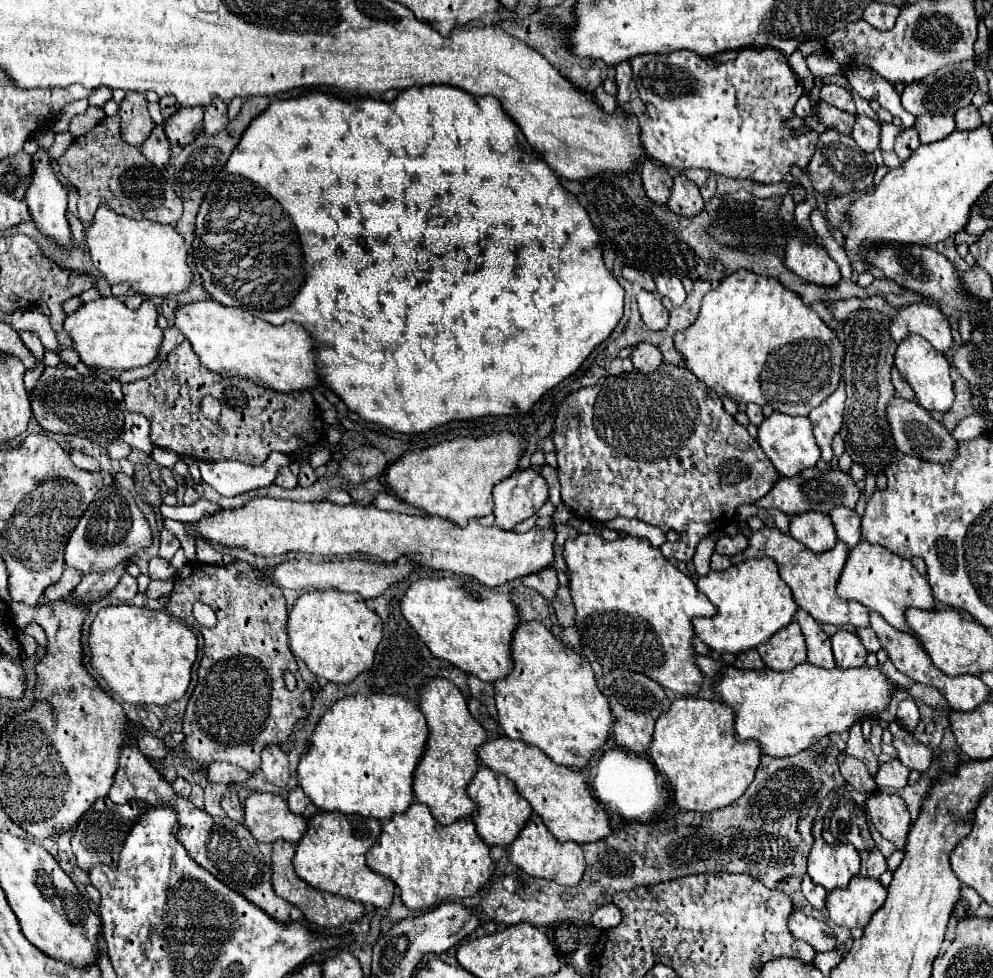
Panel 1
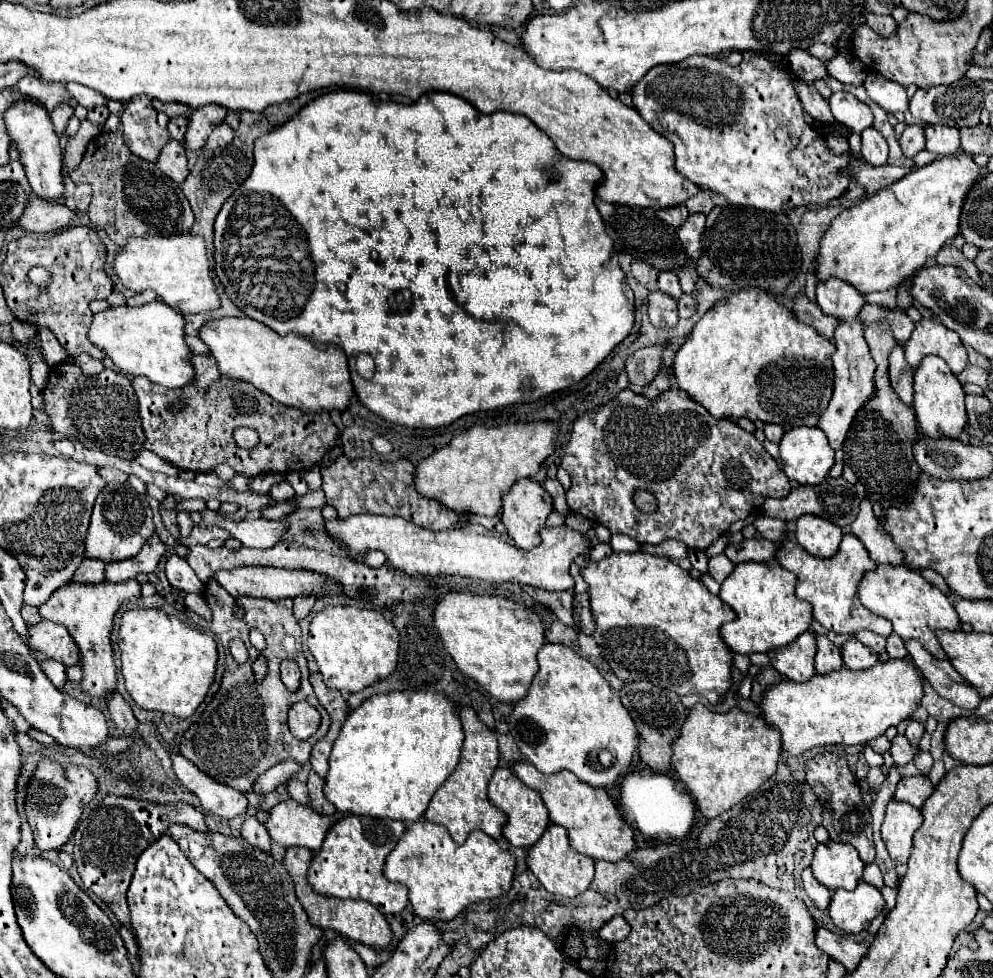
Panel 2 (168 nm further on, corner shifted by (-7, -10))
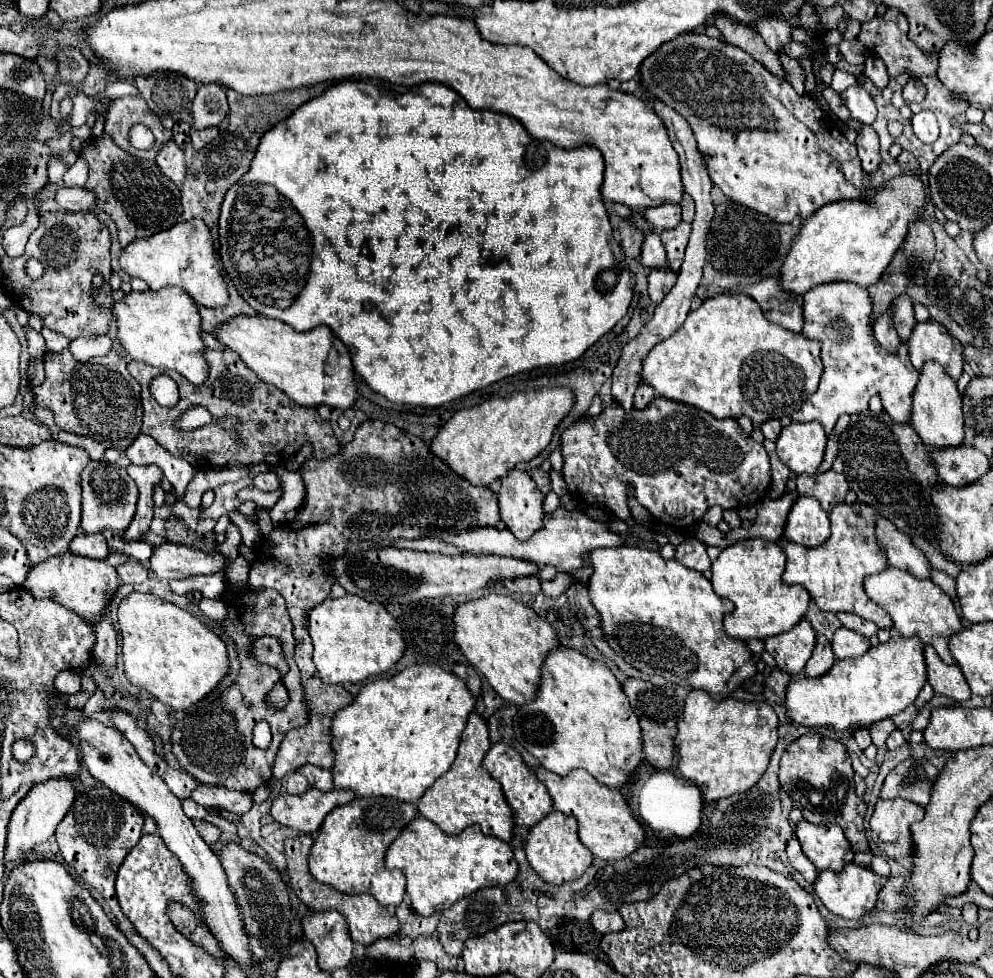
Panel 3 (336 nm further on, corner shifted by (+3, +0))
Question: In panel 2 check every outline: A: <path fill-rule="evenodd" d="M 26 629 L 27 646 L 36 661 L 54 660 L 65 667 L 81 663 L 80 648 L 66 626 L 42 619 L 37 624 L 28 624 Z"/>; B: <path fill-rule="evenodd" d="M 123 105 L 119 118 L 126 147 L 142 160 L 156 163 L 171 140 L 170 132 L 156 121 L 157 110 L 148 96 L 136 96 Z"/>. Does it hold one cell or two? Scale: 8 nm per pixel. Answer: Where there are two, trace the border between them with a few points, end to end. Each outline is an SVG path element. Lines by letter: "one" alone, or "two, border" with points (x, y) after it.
A: one
B: one

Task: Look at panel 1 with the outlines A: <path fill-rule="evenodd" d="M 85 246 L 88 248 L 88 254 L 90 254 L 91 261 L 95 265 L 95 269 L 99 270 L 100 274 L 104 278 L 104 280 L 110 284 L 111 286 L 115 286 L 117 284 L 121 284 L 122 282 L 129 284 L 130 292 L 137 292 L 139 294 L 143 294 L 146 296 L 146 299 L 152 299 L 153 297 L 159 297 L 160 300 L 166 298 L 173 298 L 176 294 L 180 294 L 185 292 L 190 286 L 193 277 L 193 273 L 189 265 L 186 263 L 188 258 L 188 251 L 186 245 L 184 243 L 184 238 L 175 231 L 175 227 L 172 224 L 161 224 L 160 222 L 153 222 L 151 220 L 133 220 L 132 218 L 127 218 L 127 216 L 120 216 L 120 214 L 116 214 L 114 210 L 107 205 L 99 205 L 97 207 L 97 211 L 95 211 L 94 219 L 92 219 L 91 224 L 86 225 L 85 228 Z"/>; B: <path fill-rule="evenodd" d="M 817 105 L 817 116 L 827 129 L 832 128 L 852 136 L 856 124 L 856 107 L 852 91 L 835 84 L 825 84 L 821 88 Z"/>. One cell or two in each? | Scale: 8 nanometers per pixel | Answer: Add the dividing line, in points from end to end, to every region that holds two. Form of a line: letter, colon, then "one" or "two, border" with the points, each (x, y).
A: one
B: two, border (820, 101), (838, 108), (855, 114)

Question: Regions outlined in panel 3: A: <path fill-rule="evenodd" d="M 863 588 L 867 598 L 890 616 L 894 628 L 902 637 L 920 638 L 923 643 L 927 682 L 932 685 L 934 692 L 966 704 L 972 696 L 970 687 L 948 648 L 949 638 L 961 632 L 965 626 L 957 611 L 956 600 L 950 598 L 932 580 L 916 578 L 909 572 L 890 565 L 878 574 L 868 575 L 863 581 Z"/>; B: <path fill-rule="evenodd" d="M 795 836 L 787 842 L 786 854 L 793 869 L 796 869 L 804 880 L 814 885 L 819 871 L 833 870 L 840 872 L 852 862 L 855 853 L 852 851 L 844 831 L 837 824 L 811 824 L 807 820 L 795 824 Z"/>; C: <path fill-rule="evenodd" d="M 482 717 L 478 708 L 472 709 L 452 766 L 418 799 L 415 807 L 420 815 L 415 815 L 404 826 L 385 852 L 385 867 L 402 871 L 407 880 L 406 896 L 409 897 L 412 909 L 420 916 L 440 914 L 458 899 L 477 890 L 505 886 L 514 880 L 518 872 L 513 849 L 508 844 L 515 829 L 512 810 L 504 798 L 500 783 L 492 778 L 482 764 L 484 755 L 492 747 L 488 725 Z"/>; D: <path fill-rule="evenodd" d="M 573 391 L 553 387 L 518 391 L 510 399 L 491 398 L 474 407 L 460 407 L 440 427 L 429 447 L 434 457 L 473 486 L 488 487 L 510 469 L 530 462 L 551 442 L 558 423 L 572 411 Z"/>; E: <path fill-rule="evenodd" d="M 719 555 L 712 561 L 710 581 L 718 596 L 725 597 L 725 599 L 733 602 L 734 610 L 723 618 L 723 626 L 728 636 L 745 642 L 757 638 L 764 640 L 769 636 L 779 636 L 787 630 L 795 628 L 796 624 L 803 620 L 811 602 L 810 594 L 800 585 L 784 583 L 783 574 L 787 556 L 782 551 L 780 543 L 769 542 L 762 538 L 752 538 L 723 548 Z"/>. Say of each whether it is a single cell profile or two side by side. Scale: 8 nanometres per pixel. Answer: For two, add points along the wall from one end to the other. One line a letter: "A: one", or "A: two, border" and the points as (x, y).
A: two, border (923, 645), (930, 644), (945, 663), (954, 664)
B: two, border (795, 835), (803, 853), (819, 870)
C: two, border (420, 815), (450, 834), (457, 834), (466, 826), (475, 823), (484, 833), (508, 842)
D: one
E: one

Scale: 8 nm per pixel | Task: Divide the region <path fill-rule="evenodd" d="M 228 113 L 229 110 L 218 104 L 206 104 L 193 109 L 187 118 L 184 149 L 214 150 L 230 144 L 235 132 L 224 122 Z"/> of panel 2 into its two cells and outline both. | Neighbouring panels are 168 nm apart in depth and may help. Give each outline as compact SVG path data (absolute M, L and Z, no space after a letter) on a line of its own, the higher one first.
M206 104L193 109L187 118L184 149L193 151L204 149L211 132L225 121L224 118L228 113L229 110L218 104Z
M222 122L217 128L214 128L214 131L211 132L208 141L206 141L205 149L214 150L215 148L221 148L228 144L233 140L235 132L226 124L226 122Z

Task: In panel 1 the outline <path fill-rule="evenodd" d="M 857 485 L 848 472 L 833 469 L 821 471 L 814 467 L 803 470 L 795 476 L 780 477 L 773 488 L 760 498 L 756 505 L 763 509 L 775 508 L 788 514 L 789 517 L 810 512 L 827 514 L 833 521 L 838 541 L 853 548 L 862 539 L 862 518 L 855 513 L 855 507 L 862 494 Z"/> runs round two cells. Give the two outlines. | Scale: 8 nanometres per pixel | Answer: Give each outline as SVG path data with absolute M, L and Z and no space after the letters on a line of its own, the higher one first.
M816 467L799 472L790 477L780 477L769 492L756 503L763 509L775 508L789 517L804 513L831 513L837 506L844 506L847 509L855 509L862 491L849 476L848 472L829 469L827 471L818 470Z
M837 506L834 510L831 510L828 516L833 521L838 541L844 542L850 548L853 548L853 546L856 546L861 541L862 518L855 513L855 509Z

